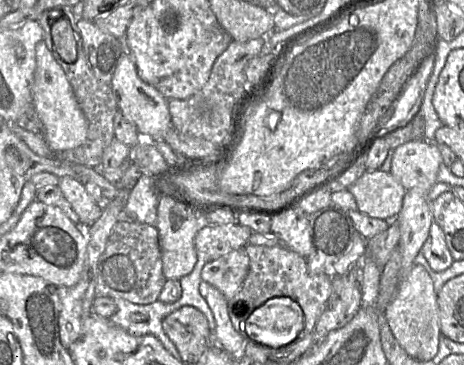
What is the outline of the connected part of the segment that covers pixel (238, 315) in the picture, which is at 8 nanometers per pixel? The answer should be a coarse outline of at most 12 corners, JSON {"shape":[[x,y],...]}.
{"shape":[[283,245],[244,250],[249,271],[227,301],[235,330],[275,297],[301,307],[297,340],[312,333],[330,297],[331,276],[312,274]]}

